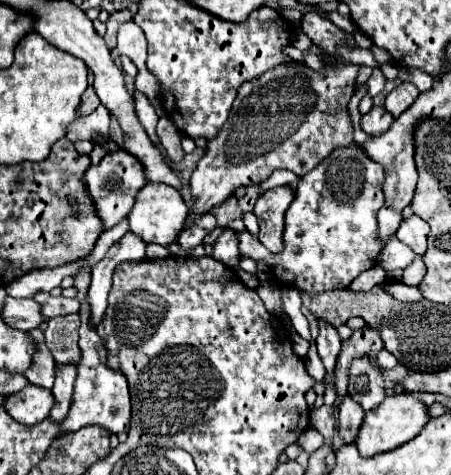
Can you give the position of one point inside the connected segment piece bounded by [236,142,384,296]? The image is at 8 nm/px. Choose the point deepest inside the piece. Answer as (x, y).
(330, 235)

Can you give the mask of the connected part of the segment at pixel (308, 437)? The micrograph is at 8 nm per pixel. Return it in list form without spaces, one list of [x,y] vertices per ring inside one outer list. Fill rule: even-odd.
[[[308,428],[300,438],[298,438],[298,444],[304,448],[304,452],[308,452],[308,454],[312,454],[314,450],[318,450],[324,442],[320,442],[320,438],[318,438],[318,434],[316,434],[316,428]]]

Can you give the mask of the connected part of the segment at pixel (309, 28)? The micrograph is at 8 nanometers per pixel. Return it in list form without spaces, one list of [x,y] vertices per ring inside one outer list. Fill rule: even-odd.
[[[318,12],[304,14],[299,27],[315,45],[324,48],[324,52],[328,52],[332,56],[336,54],[336,44],[342,38],[346,38],[346,34],[338,26],[334,26],[328,18],[320,16]]]

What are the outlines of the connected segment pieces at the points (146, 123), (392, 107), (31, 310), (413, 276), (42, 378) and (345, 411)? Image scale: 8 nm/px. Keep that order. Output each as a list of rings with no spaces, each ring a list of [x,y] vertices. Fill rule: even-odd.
[[[134,90],[134,102],[136,102],[136,116],[140,120],[140,124],[146,128],[146,132],[151,140],[159,145],[159,140],[156,135],[156,124],[158,124],[158,114],[154,110],[154,106],[150,104],[150,100],[146,98],[146,94],[142,94],[140,90]]]
[[[402,82],[398,88],[394,88],[390,94],[388,94],[388,98],[386,98],[386,110],[394,116],[394,118],[398,118],[404,110],[408,110],[412,104],[414,104],[414,100],[420,96],[420,92],[418,92],[418,88],[412,84],[412,82]]]
[[[6,298],[2,318],[8,326],[20,328],[20,330],[32,330],[38,328],[42,322],[46,322],[44,314],[40,314],[40,304],[34,300],[16,300]]]
[[[416,256],[414,262],[404,270],[404,276],[402,276],[402,282],[404,284],[410,284],[410,286],[418,286],[424,278],[424,262],[422,262],[422,256]]]
[[[38,344],[36,356],[32,360],[32,368],[24,372],[24,376],[30,380],[30,384],[42,386],[42,388],[52,388],[54,378],[56,378],[56,362],[46,344]]]
[[[344,398],[338,408],[338,434],[346,444],[356,442],[356,432],[360,430],[364,420],[364,410],[352,398]]]

